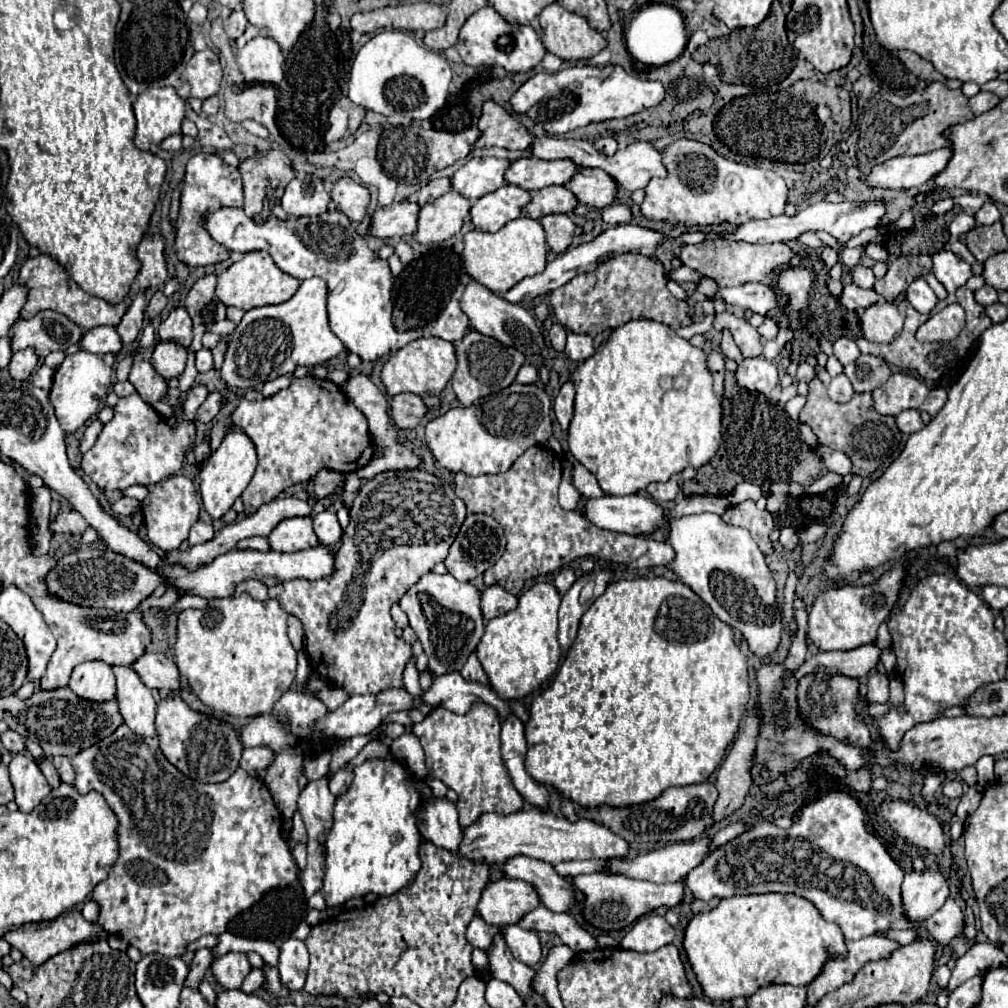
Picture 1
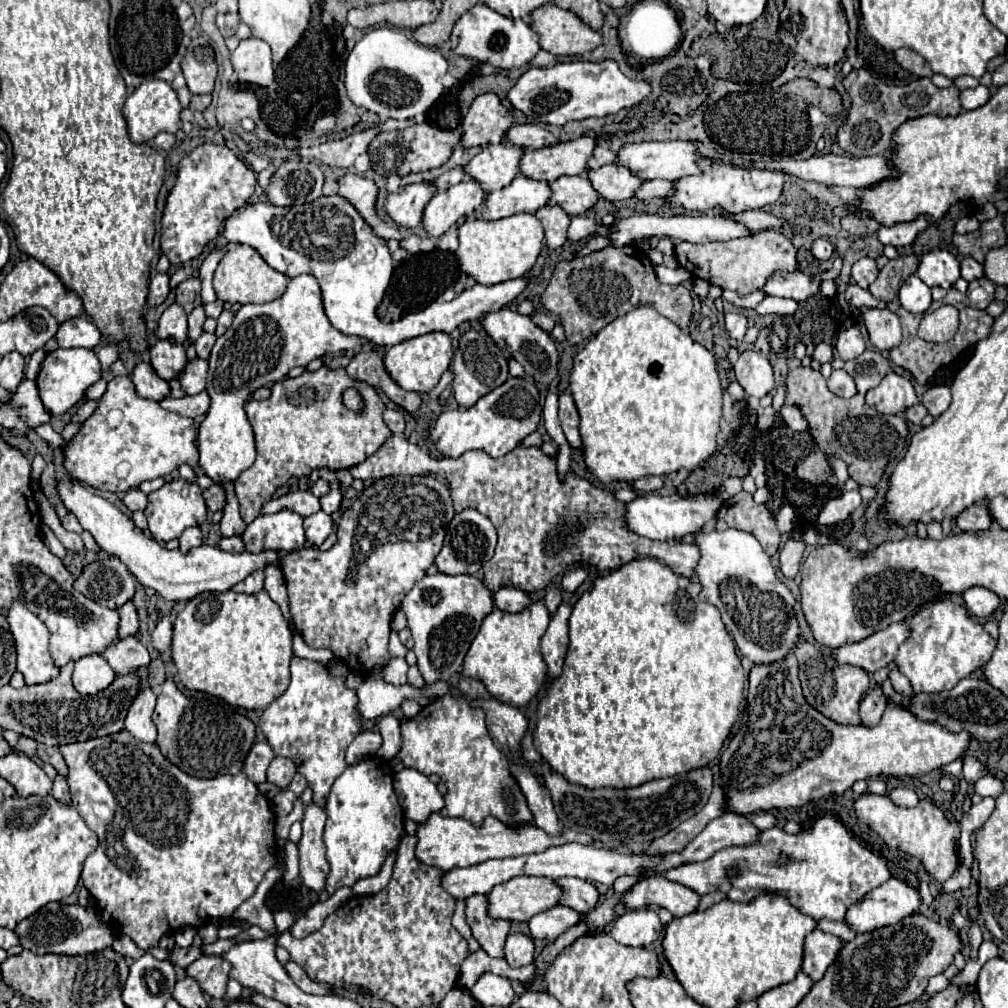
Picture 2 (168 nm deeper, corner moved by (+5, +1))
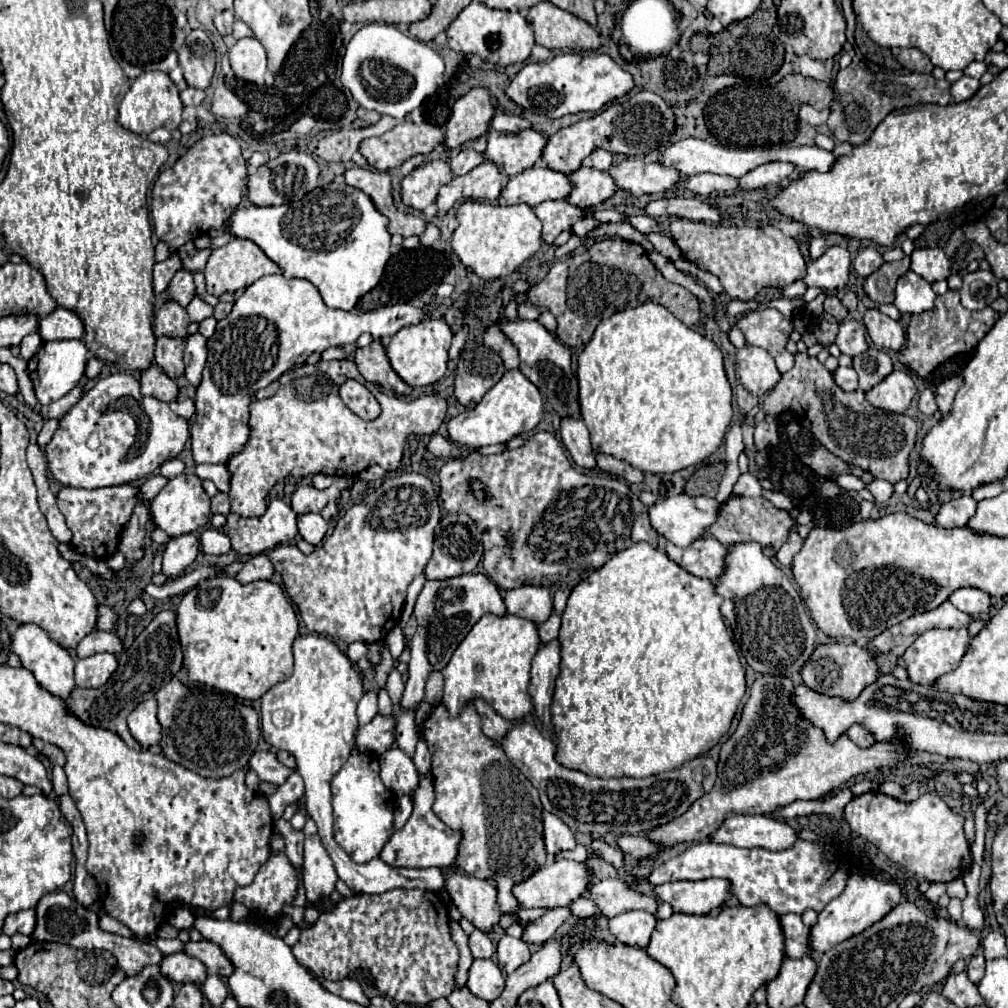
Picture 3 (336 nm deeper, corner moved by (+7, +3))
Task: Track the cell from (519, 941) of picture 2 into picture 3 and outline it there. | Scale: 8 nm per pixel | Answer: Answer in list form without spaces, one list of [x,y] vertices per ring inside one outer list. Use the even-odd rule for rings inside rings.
[[[504,935],[498,941],[496,955],[498,955],[498,967],[504,973],[512,973],[514,969],[518,969],[520,965],[524,965],[530,959],[528,945],[522,939],[516,939],[510,935]]]

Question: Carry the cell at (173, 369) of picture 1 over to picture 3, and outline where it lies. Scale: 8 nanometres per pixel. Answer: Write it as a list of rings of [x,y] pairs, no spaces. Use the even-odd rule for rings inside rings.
[[[158,337],[158,341],[156,341],[156,363],[172,379],[184,375],[182,353],[184,353],[184,341],[182,339],[178,339],[178,337],[176,339],[174,337]]]

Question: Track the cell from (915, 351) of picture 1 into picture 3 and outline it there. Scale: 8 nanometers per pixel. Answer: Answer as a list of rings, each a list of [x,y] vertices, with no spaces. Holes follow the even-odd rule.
[[[948,291],[946,295],[938,297],[938,313],[934,309],[912,315],[908,325],[908,347],[900,351],[900,361],[908,365],[916,375],[926,377],[932,369],[936,369],[942,361],[956,353],[968,353],[972,351],[980,339],[992,329],[992,325],[998,321],[998,313],[992,307],[986,307],[984,311],[968,311],[960,305],[958,291]]]

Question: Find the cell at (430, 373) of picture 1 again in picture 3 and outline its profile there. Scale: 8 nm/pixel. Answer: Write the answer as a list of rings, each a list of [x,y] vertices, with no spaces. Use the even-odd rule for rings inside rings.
[[[426,319],[424,323],[402,327],[390,341],[386,353],[392,363],[392,369],[412,387],[424,387],[436,383],[448,365],[448,349],[452,343],[452,329],[444,319]]]

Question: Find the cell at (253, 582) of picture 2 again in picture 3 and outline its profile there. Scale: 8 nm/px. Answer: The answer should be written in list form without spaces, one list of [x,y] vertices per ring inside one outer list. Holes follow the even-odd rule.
[[[260,553],[260,555],[254,555],[250,557],[244,567],[238,571],[236,579],[240,583],[252,583],[252,581],[258,581],[258,579],[270,579],[274,573],[274,567],[268,559],[266,553]]]

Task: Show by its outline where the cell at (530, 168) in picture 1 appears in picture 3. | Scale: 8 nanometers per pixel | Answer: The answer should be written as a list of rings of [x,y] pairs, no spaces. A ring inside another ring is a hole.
[[[638,91],[638,93],[626,95],[624,101],[612,103],[608,109],[598,113],[596,117],[578,121],[554,133],[544,147],[542,159],[554,171],[574,173],[580,167],[582,159],[588,157],[598,147],[610,153],[622,153],[628,157],[648,155],[654,151],[662,151],[668,145],[674,131],[676,131],[676,117],[672,107],[668,107],[666,101],[654,91]]]

